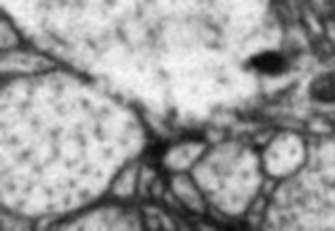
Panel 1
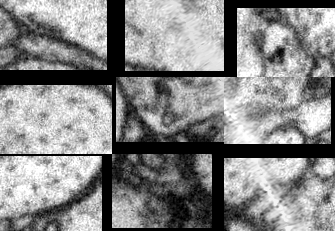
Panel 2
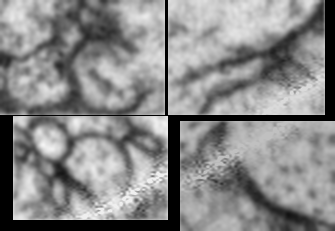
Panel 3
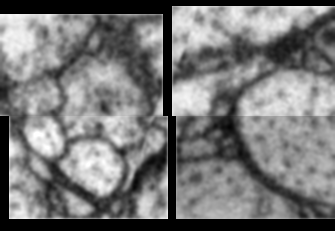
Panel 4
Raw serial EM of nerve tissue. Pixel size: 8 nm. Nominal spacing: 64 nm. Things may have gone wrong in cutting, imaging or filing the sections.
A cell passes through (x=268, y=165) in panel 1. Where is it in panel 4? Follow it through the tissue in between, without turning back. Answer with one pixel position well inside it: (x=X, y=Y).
(x=45, y=134)

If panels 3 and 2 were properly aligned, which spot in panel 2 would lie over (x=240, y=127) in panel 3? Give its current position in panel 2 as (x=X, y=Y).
(x=96, y=114)

